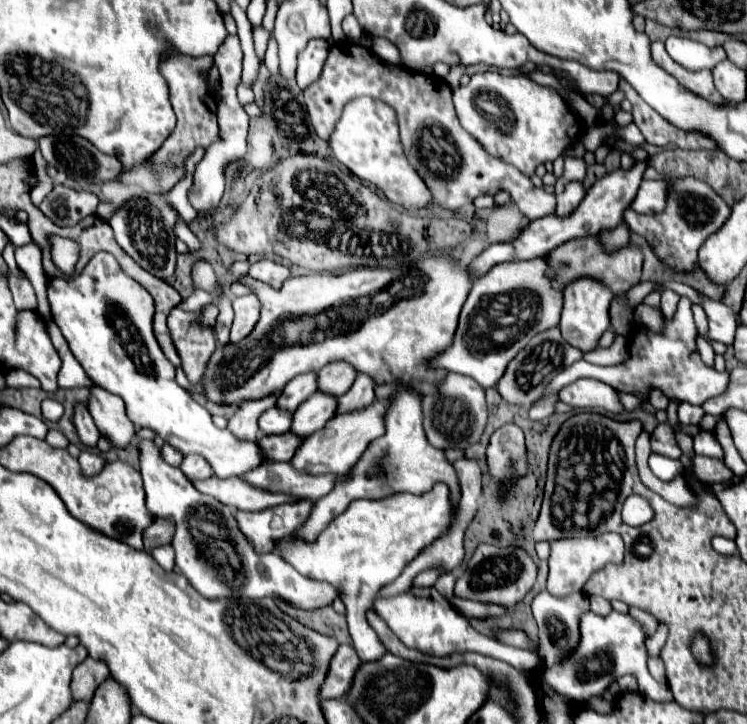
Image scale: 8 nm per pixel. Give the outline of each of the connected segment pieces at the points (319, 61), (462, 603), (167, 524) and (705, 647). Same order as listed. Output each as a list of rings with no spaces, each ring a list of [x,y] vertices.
[[[321,38],[308,41],[306,49],[300,51],[300,55],[298,55],[296,81],[298,81],[300,89],[306,89],[314,81],[318,81],[326,57],[328,57],[328,41]]]
[[[454,597],[450,603],[464,617],[482,617],[482,619],[486,619],[486,617],[500,617],[502,613],[506,613],[506,607],[502,607],[502,605],[482,605],[478,601],[466,601],[466,599],[458,599],[458,597]]]
[[[156,519],[146,531],[144,531],[144,547],[146,551],[152,551],[154,547],[160,547],[160,545],[168,545],[172,541],[172,533],[174,527],[172,527],[172,521],[162,521],[162,519]]]
[[[702,635],[694,637],[694,641],[692,641],[692,653],[694,653],[694,657],[698,657],[698,661],[708,663],[708,665],[712,663],[712,651],[710,651],[710,645],[708,645],[706,637],[702,637]]]

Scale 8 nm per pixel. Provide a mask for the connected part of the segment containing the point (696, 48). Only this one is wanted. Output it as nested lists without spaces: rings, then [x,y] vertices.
[[[669,36],[665,41],[665,48],[668,55],[680,63],[682,67],[690,71],[700,71],[700,69],[712,69],[716,63],[726,59],[724,47],[708,47],[704,43],[696,43],[688,38]]]

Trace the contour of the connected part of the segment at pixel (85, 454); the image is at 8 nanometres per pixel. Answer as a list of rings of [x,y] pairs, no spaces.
[[[86,449],[86,451],[82,451],[82,455],[80,455],[80,469],[82,469],[82,473],[86,475],[86,477],[92,477],[92,475],[98,475],[100,471],[102,471],[102,467],[104,467],[104,457],[98,453],[98,451],[90,451],[90,449]]]

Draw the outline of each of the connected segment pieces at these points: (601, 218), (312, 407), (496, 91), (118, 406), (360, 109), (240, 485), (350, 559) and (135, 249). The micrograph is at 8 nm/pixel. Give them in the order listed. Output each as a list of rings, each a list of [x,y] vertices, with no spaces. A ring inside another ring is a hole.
[[[636,161],[636,165],[630,171],[622,171],[616,169],[612,173],[608,173],[606,177],[598,179],[586,193],[586,197],[582,199],[582,203],[578,205],[576,211],[572,211],[570,215],[564,217],[556,217],[556,215],[546,215],[540,219],[530,221],[516,239],[508,241],[508,243],[494,243],[490,245],[486,251],[482,251],[478,257],[474,257],[470,261],[470,265],[466,267],[472,281],[486,275],[492,265],[504,263],[504,261],[530,261],[536,257],[542,257],[546,253],[550,253],[550,249],[570,241],[570,239],[578,239],[578,237],[592,237],[602,229],[612,229],[614,225],[618,225],[622,221],[622,213],[624,209],[628,209],[628,205],[634,201],[638,185],[642,181],[642,173],[648,165],[642,161]]]
[[[316,391],[304,403],[300,403],[298,409],[292,413],[290,433],[294,433],[298,439],[304,441],[314,431],[322,429],[328,419],[334,417],[334,409],[336,409],[336,399]]]
[[[476,73],[476,75],[472,75],[472,79],[466,87],[454,89],[454,105],[456,105],[456,113],[458,113],[462,127],[482,145],[482,149],[486,153],[518,167],[528,177],[534,175],[534,171],[540,163],[554,161],[566,149],[570,149],[578,141],[578,135],[580,135],[578,119],[576,119],[574,111],[568,107],[568,103],[560,97],[560,93],[552,87],[534,83],[526,75],[502,77],[496,73]],[[504,103],[512,111],[514,121],[512,121],[512,117],[504,117]]]
[[[96,385],[90,391],[92,395],[88,401],[88,411],[96,427],[106,439],[110,439],[112,447],[124,449],[136,433],[134,423],[126,415],[124,401],[118,395],[112,395],[106,389],[100,389]]]
[[[370,97],[350,101],[336,125],[336,131],[330,137],[330,147],[342,165],[346,165],[360,179],[378,185],[392,203],[406,209],[418,209],[426,207],[432,201],[424,181],[418,177],[402,153],[396,113],[386,103]]]
[[[213,475],[207,480],[194,481],[194,485],[198,491],[212,495],[214,499],[218,499],[226,505],[232,505],[240,511],[262,511],[266,507],[296,501],[294,497],[284,495],[284,493],[270,493],[270,491],[252,487],[250,483],[242,481],[240,477],[220,479]]]
[[[438,483],[432,491],[420,497],[398,493],[378,501],[356,499],[342,515],[334,517],[326,525],[316,541],[302,541],[302,537],[292,533],[280,539],[276,549],[286,563],[298,569],[298,573],[314,581],[330,583],[338,591],[346,605],[348,627],[360,661],[376,661],[386,653],[386,649],[366,623],[366,611],[372,609],[380,587],[394,581],[414,555],[450,527],[452,515],[454,511],[448,501],[448,487]]]
[[[128,199],[120,209],[112,213],[108,219],[110,227],[114,229],[114,237],[118,245],[148,273],[168,279],[176,269],[176,237],[172,233],[172,227],[162,219],[162,213],[156,205],[152,205],[148,199]]]

